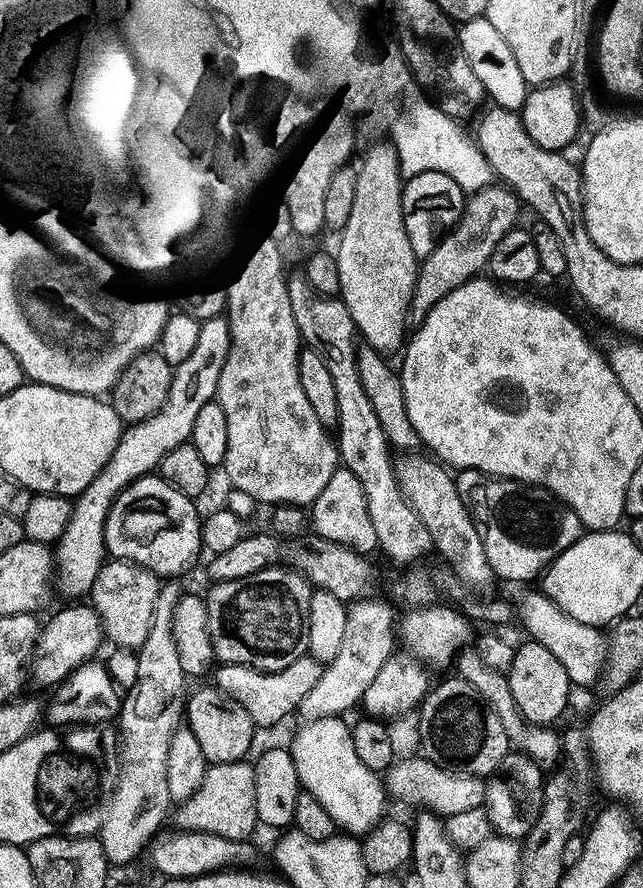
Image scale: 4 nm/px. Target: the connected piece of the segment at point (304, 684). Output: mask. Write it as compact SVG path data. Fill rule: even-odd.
M310 655L298 658L298 662L277 672L259 672L241 664L220 664L214 672L214 684L221 692L234 698L234 702L238 702L238 706L242 706L246 714L250 714L253 722L264 729L271 724L282 723L291 712L295 713L299 709L302 698L306 698L306 694L314 690L321 671L322 665Z

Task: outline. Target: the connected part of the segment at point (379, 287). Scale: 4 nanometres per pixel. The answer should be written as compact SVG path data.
M376 144L364 156L364 165L359 165L358 179L360 192L356 195L354 214L350 214L350 222L342 230L344 236L340 245L334 250L334 257L338 266L339 281L341 282L339 299L344 301L348 308L348 316L354 318L357 333L362 337L363 343L377 348L382 354L388 352L399 353L405 347L406 335L404 327L410 324L410 309L412 295L416 285L418 271L418 257L412 249L412 243L406 230L404 213L404 185L400 154L396 144Z

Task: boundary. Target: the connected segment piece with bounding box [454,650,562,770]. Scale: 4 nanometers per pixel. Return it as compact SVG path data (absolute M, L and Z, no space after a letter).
M474 650L461 651L458 659L455 661L455 668L455 675L461 680L470 682L470 686L474 686L474 690L481 692L489 706L498 714L498 718L502 718L502 726L508 735L508 743L515 751L525 752L535 764L539 764L545 770L555 769L561 763L561 733L559 731L556 733L557 729L555 727L543 724L530 724L524 719L518 702L510 690L510 682L505 673L498 671L494 666L486 666L486 662L482 662L482 658Z

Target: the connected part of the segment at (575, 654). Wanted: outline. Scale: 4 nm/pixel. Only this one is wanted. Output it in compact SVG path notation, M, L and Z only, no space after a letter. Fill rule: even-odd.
M539 589L524 593L516 601L516 614L518 620L520 616L527 635L558 658L575 687L590 686L599 681L607 660L607 637L597 625L578 622Z

